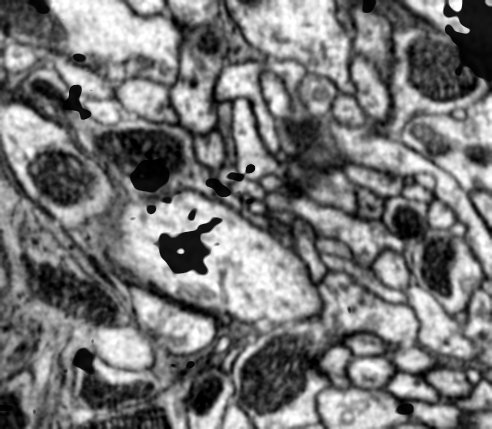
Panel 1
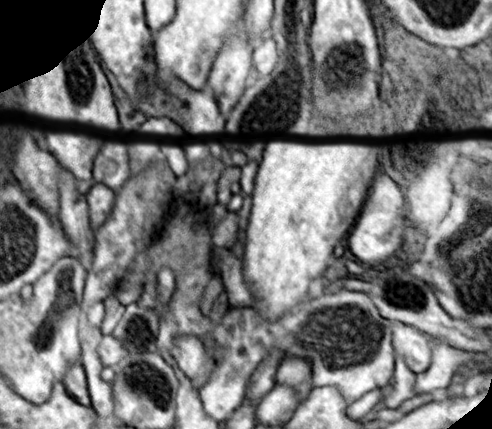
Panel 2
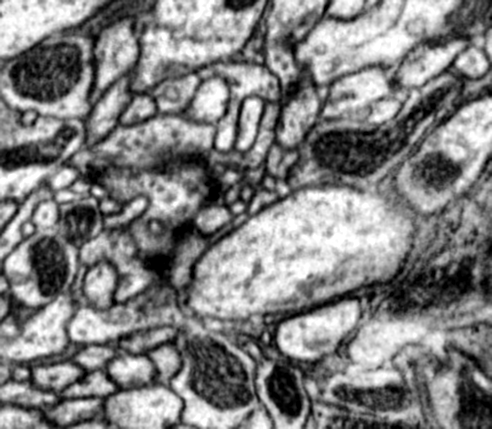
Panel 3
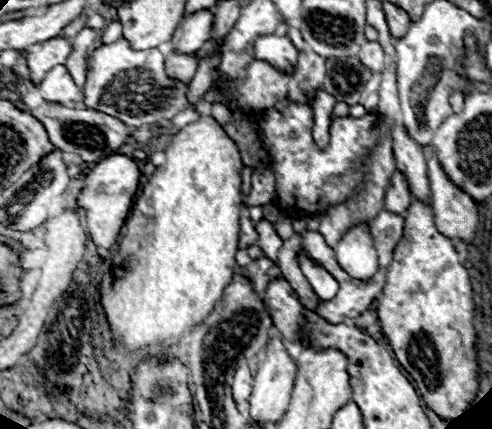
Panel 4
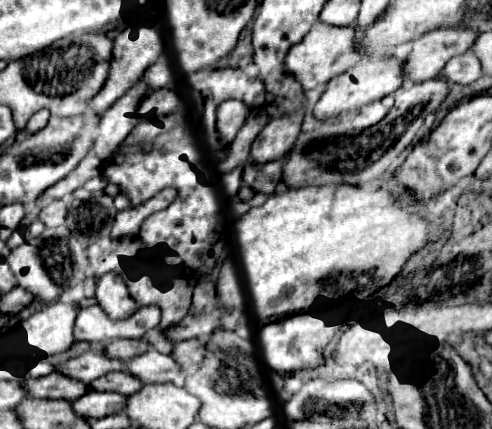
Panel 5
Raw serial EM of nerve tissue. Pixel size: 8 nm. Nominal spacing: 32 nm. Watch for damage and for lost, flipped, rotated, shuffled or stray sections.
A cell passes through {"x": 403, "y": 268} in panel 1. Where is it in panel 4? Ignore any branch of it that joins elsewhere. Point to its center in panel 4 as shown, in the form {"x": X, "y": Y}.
{"x": 277, "y": 50}

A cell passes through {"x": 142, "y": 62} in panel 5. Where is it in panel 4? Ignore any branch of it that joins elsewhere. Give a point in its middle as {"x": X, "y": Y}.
{"x": 454, "y": 214}

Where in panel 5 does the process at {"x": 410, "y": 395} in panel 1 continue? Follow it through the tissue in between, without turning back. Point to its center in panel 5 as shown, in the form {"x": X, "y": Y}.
{"x": 124, "y": 383}

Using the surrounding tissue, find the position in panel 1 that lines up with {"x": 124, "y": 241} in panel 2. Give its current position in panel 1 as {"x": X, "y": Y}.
{"x": 356, "y": 150}

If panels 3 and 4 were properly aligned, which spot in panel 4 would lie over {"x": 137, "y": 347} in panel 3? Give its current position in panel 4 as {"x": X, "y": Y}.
{"x": 210, "y": 47}

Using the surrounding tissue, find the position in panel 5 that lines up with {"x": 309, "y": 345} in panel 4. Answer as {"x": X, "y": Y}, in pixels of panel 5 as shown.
{"x": 299, "y": 86}

